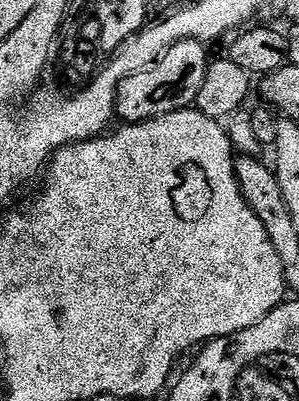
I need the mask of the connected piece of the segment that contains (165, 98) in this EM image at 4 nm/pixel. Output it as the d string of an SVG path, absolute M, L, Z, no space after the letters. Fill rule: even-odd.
M197 40L175 42L175 46L164 52L150 68L123 78L117 87L116 119L125 124L142 124L145 120L154 120L196 105L211 61L211 56L205 52L208 52L206 45Z

